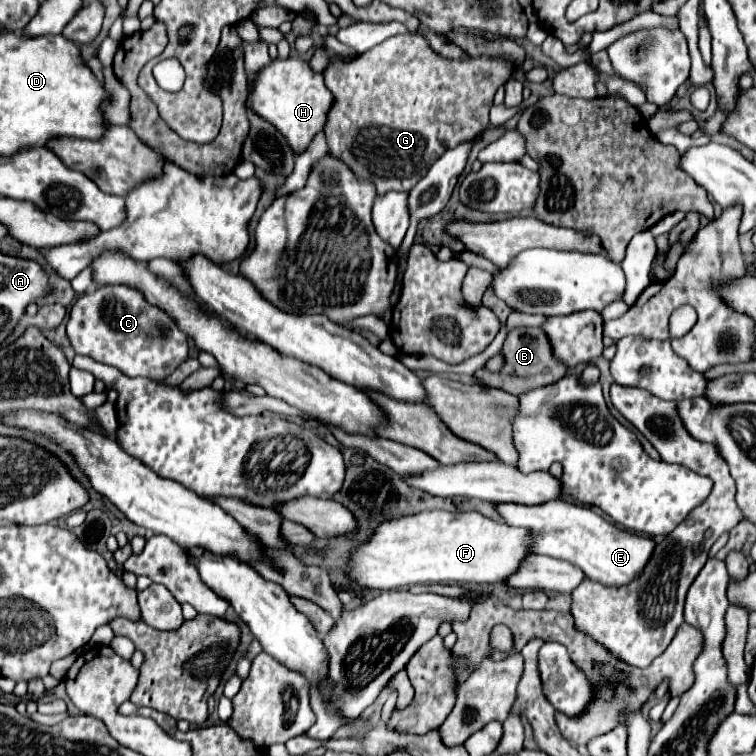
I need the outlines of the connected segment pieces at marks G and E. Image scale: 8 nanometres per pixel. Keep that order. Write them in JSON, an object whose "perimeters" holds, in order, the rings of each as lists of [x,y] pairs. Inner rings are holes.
{"perimeters":[[[[395,35],[359,55],[357,61],[331,61],[323,71],[325,87],[333,95],[325,133],[329,153],[343,159],[359,177],[371,179],[377,193],[411,191],[427,169],[451,147],[471,139],[489,127],[489,109],[497,87],[513,75],[515,61],[501,57],[435,59],[435,51],[419,35]]],[[[547,501],[539,505],[517,505],[517,503],[497,503],[497,513],[505,519],[507,525],[525,527],[531,533],[529,551],[535,555],[549,555],[555,559],[565,559],[579,567],[585,577],[607,583],[623,585],[629,583],[641,569],[643,563],[651,557],[653,541],[647,537],[637,537],[627,533],[603,517],[593,513],[589,507],[565,503],[565,501]]]]}

